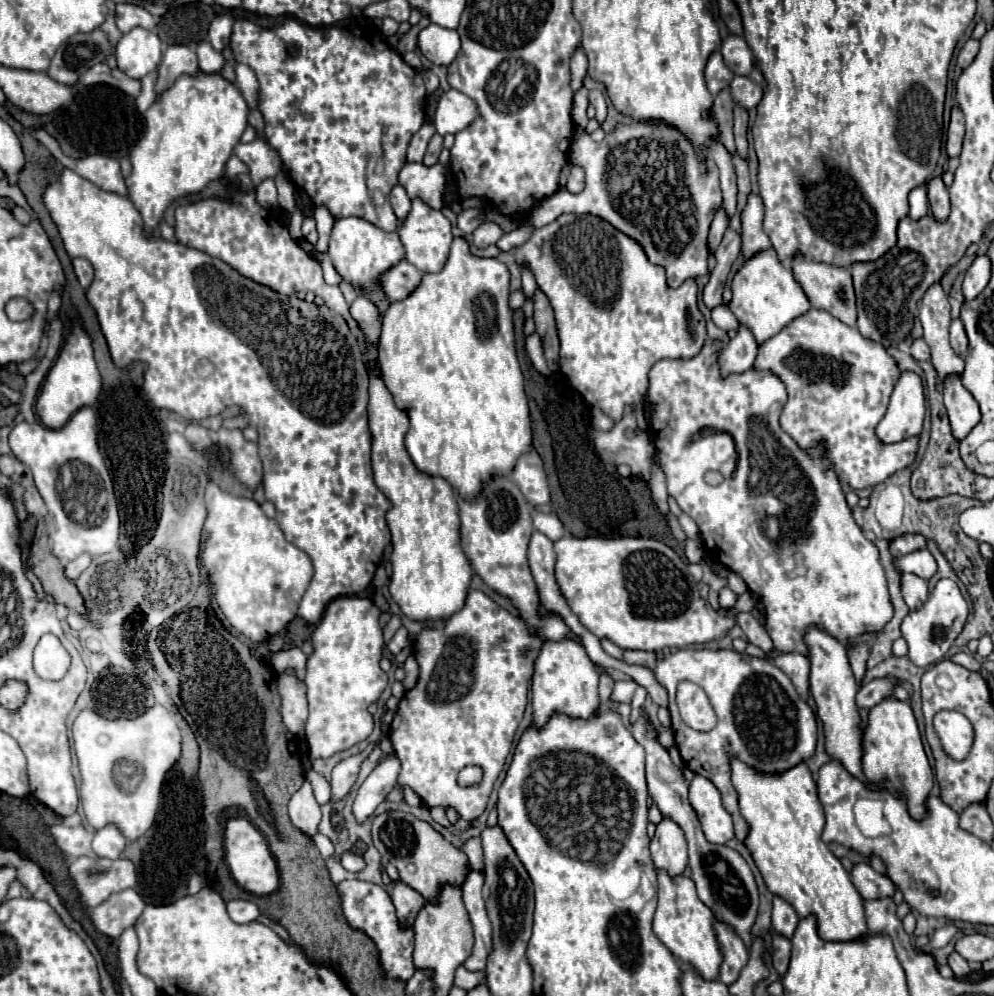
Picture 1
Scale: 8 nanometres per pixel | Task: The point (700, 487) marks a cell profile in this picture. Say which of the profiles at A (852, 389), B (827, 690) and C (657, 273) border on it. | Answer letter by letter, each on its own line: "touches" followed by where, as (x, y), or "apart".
A: touches (791, 435)
B: touches (824, 631)
C: touches (668, 358)

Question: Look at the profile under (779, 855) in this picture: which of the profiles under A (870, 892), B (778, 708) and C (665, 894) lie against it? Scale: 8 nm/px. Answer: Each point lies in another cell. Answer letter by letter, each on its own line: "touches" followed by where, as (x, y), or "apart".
A: touches (855, 887)
B: touches (756, 769)
C: apart

